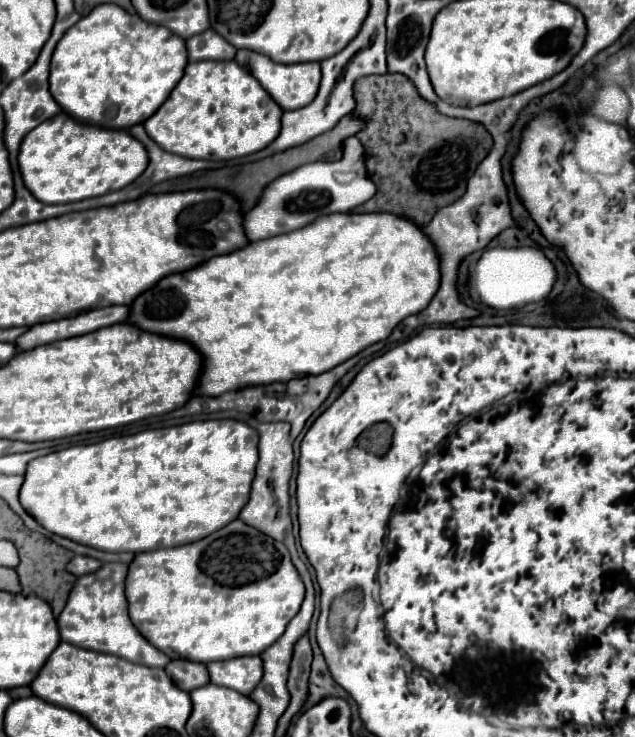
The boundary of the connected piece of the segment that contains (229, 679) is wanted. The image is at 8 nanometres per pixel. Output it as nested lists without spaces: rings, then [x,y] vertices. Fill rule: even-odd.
[[[241,656],[223,662],[209,662],[207,670],[213,684],[227,686],[249,696],[263,676],[263,660],[259,660],[259,656]]]

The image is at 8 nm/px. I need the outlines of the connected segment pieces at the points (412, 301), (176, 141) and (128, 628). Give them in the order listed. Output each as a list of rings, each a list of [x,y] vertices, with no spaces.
[[[371,212],[371,214],[335,214],[335,216],[321,216],[319,220],[313,220],[311,224],[295,230],[285,232],[279,236],[273,236],[269,240],[259,240],[247,244],[247,248],[239,248],[239,252],[231,252],[231,256],[215,256],[215,260],[207,260],[207,264],[199,264],[193,270],[171,274],[163,278],[157,286],[143,292],[133,304],[131,304],[131,318],[129,324],[139,326],[141,330],[181,338],[193,344],[203,354],[203,372],[199,378],[199,390],[195,394],[207,394],[207,396],[219,396],[229,390],[239,390],[241,386],[251,384],[269,384],[269,382],[285,382],[309,374],[319,374],[325,370],[331,370],[339,366],[341,362],[353,358],[367,346],[385,340],[391,330],[407,316],[421,312],[427,308],[435,292],[439,290],[441,280],[441,268],[439,268],[439,252],[435,244],[431,244],[431,238],[423,232],[423,228],[415,228],[407,220],[407,216],[395,216],[391,212]]]
[[[203,60],[187,64],[179,84],[143,126],[147,134],[171,154],[203,160],[233,160],[253,154],[273,142],[281,128],[281,114],[283,110],[279,108],[279,104],[275,104],[275,100],[271,100],[271,96],[263,92],[259,80],[251,78],[251,72],[247,72],[237,60]]]
[[[111,562],[103,564],[97,572],[79,576],[65,610],[59,614],[61,640],[79,648],[123,656],[125,660],[165,668],[169,658],[159,652],[149,640],[131,624],[127,616],[127,598],[123,592],[123,580],[127,578],[127,564]]]

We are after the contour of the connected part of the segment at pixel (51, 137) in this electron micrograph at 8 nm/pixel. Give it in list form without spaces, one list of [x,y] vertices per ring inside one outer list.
[[[65,112],[33,128],[19,154],[23,182],[43,204],[67,204],[103,196],[131,184],[147,168],[147,150],[127,130],[83,124]]]

